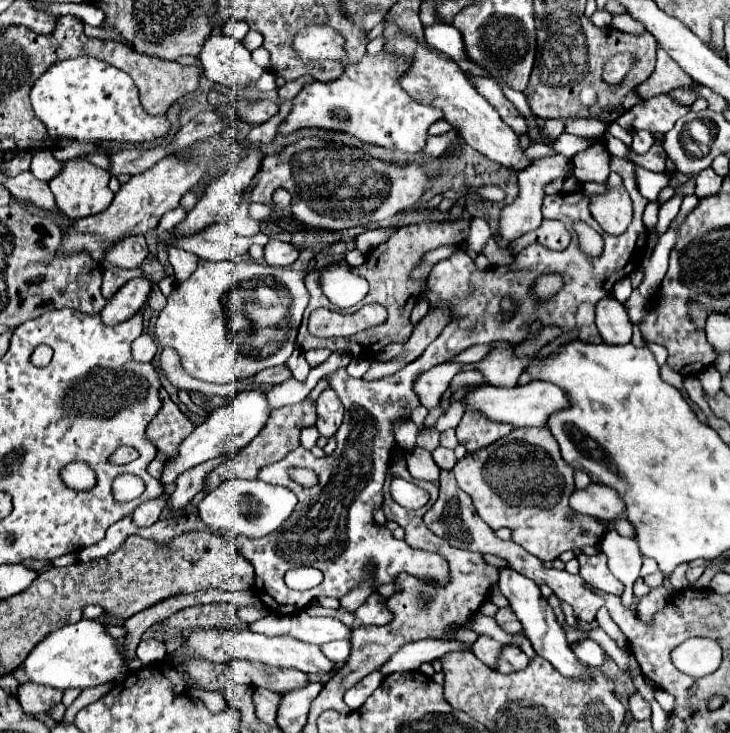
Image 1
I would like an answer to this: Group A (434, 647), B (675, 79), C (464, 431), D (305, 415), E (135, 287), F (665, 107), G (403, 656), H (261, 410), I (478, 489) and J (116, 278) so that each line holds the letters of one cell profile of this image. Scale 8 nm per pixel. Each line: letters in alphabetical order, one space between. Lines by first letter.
A G
B
C
D
E
F
H
I
J

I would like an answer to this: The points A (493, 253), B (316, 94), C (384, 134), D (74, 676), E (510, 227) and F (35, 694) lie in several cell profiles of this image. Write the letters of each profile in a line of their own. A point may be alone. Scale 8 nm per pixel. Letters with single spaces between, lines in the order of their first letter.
A
B C
D
E
F

